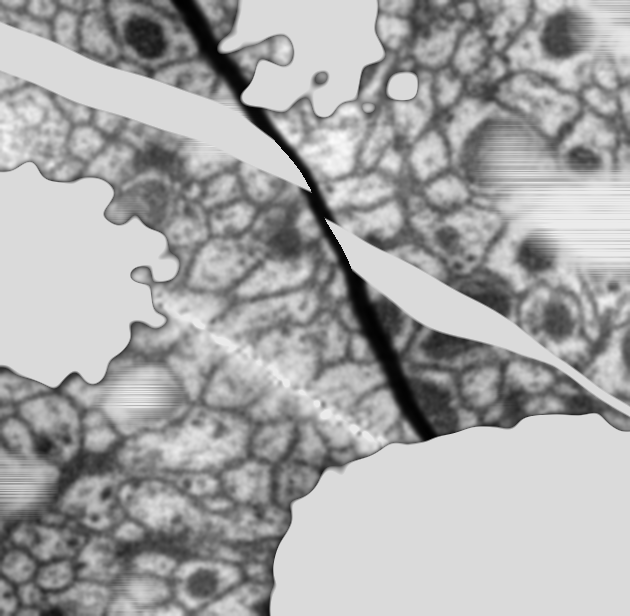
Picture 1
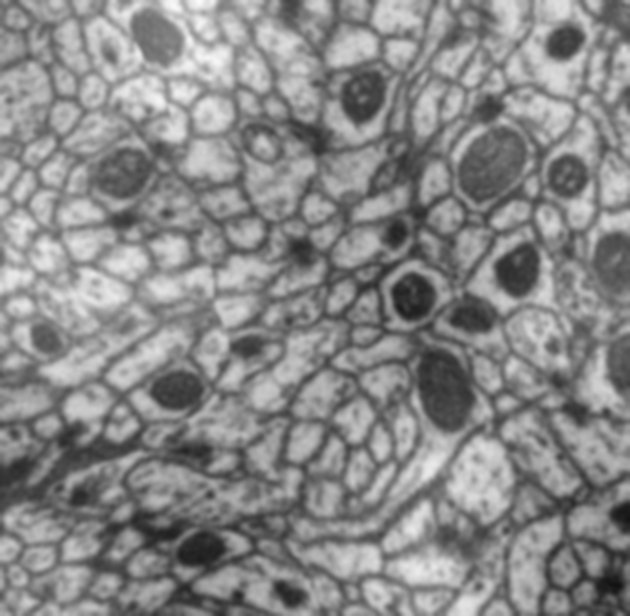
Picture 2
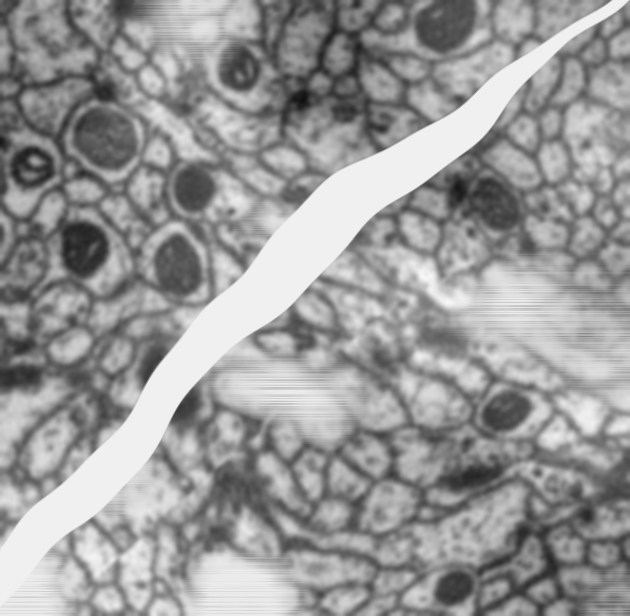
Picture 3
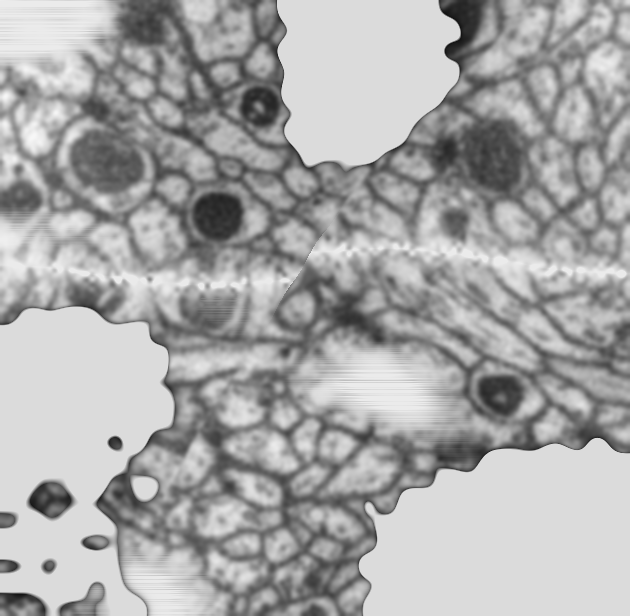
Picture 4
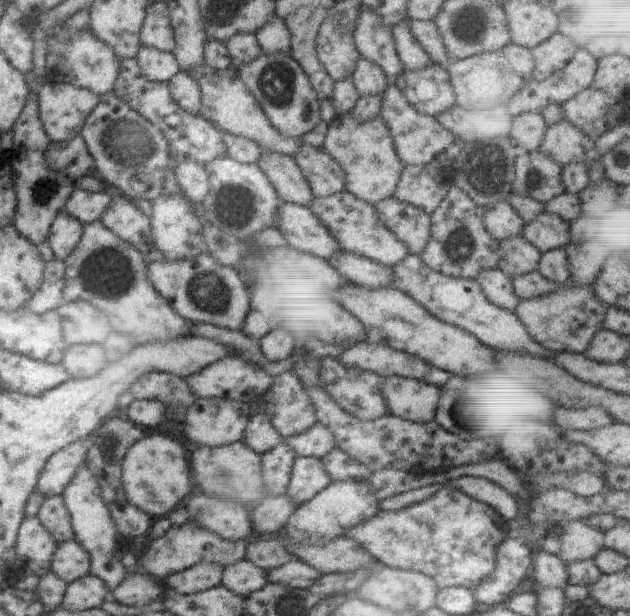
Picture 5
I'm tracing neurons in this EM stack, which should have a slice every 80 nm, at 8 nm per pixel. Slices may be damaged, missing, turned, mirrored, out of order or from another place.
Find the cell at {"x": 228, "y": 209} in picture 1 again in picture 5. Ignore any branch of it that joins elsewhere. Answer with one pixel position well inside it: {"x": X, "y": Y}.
{"x": 412, "y": 226}

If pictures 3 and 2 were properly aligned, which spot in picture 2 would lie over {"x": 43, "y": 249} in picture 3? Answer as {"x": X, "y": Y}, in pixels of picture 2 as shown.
{"x": 558, "y": 272}

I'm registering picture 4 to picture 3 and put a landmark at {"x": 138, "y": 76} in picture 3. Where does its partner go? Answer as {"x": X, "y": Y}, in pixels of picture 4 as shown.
{"x": 149, "y": 103}

